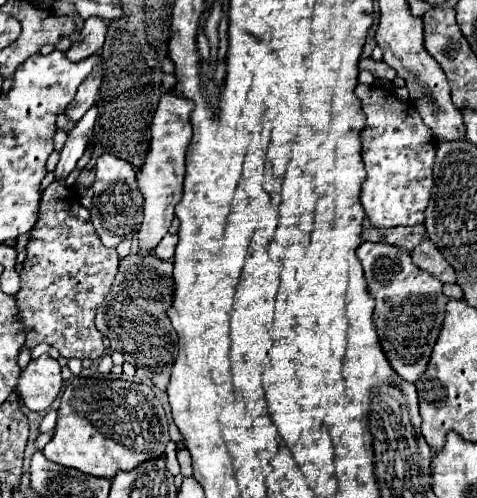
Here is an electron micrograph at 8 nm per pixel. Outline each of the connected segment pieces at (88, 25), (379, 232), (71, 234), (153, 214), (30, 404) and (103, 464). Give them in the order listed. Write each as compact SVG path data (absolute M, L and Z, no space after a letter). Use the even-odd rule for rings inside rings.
M90 17L86 23L84 23L84 29L80 33L80 39L68 49L68 59L72 63L76 61L84 61L96 53L100 53L102 45L104 45L104 37L106 37L106 29L108 29L108 23L100 17Z
M412 225L412 227L392 227L392 229L366 229L362 233L364 241L374 243L386 243L396 245L412 251L416 245L420 245L426 239L426 227L424 225Z
M54 181L54 183L44 191L44 195L42 195L42 211L40 211L40 219L38 219L36 227L32 229L32 237L30 237L30 243L26 245L26 253L28 253L28 259L24 261L24 269L20 271L22 287L20 287L20 291L16 293L16 305L20 305L20 315L22 315L24 327L28 329L28 333L26 333L26 345L28 345L30 349L34 349L38 343L48 343L48 345L56 347L56 349L60 351L60 355L66 357L66 359L68 359L68 357L76 357L76 359L92 359L92 361L100 359L100 357L104 355L104 345L102 345L102 333L100 333L100 331L96 329L96 325L94 325L94 317L96 317L98 303L102 303L104 297L106 297L106 295L110 293L110 289L112 289L112 281L114 281L114 277L116 277L116 273L118 273L120 259L118 259L116 249L108 249L108 247L104 247L104 245L100 243L100 239L98 239L98 235L96 235L96 231L94 231L94 225L92 225L92 221L90 221L90 211L88 211L86 207L80 205L80 201L78 201L78 193L76 193L74 189L68 189L64 181Z
M168 91L162 95L158 111L152 121L152 141L148 157L138 171L138 185L144 195L144 221L138 231L138 253L150 255L154 247L162 241L162 237L168 233L170 223L174 219L174 207L182 199L182 185L184 185L184 159L186 149L192 139L192 125L190 125L190 111L194 109L194 103L174 95L174 91Z
M48 353L40 355L38 359L30 359L30 363L22 369L16 385L16 393L30 411L48 409L58 397L60 389L60 363Z
M80 379L62 393L58 421L44 457L86 475L112 479L118 471L132 471L144 461L164 457L170 443L168 421L158 391L146 383Z

